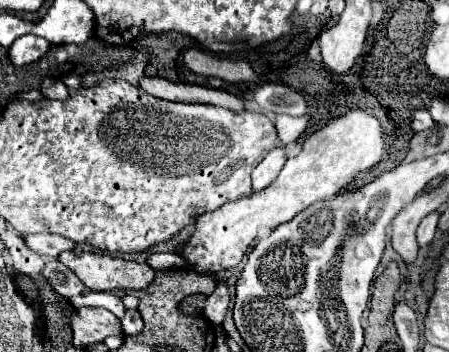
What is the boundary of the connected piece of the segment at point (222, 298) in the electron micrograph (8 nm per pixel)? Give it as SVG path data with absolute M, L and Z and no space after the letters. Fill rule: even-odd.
M217 278L215 292L207 298L205 314L207 314L207 318L213 324L221 324L223 316L227 312L227 306L229 306L229 288L227 288L227 282L223 278Z

